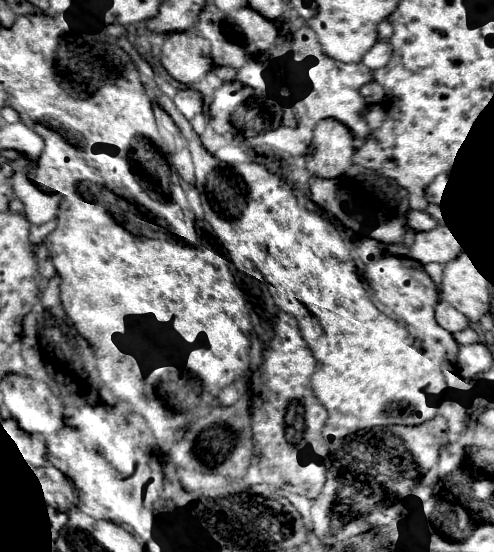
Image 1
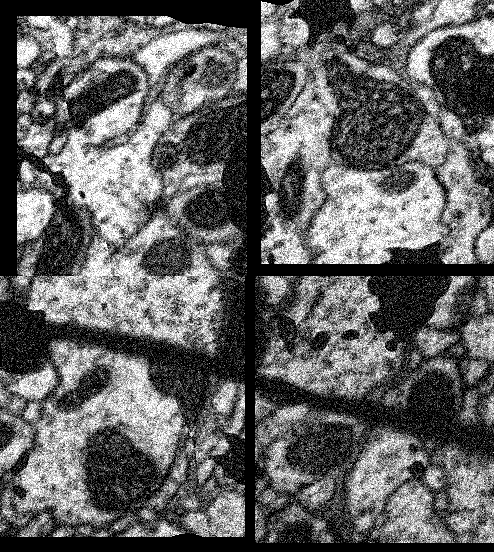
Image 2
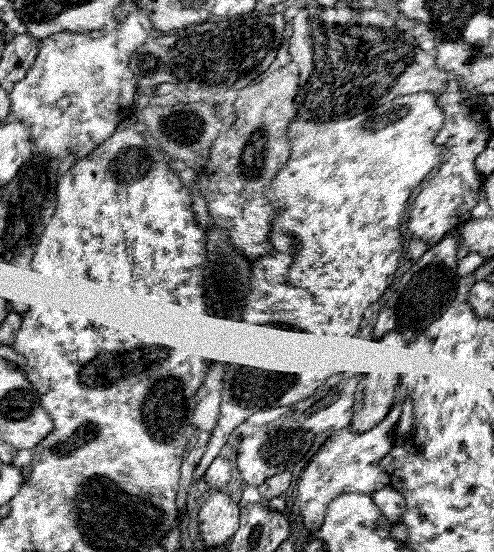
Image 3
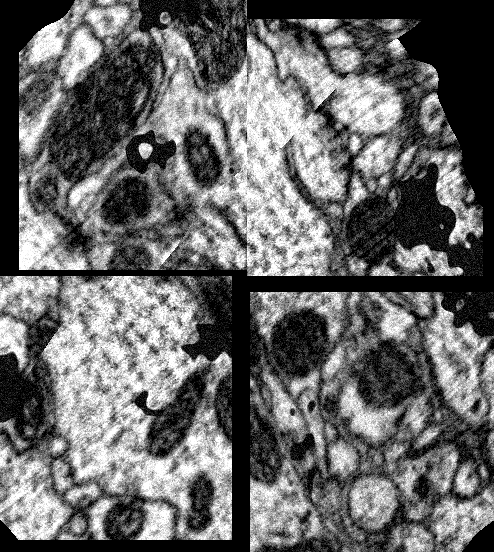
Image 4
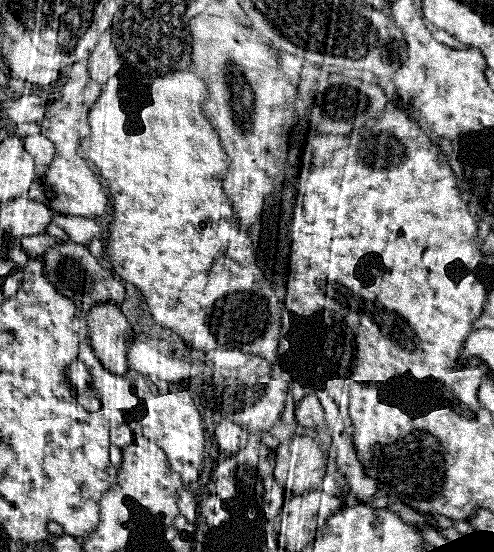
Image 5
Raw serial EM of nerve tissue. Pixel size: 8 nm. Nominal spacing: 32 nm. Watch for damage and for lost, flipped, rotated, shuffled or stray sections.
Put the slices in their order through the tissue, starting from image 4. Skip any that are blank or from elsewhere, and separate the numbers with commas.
4, 3, 1, 2, 5

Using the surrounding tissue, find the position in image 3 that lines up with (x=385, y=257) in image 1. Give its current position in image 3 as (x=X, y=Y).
(x=433, y=232)

